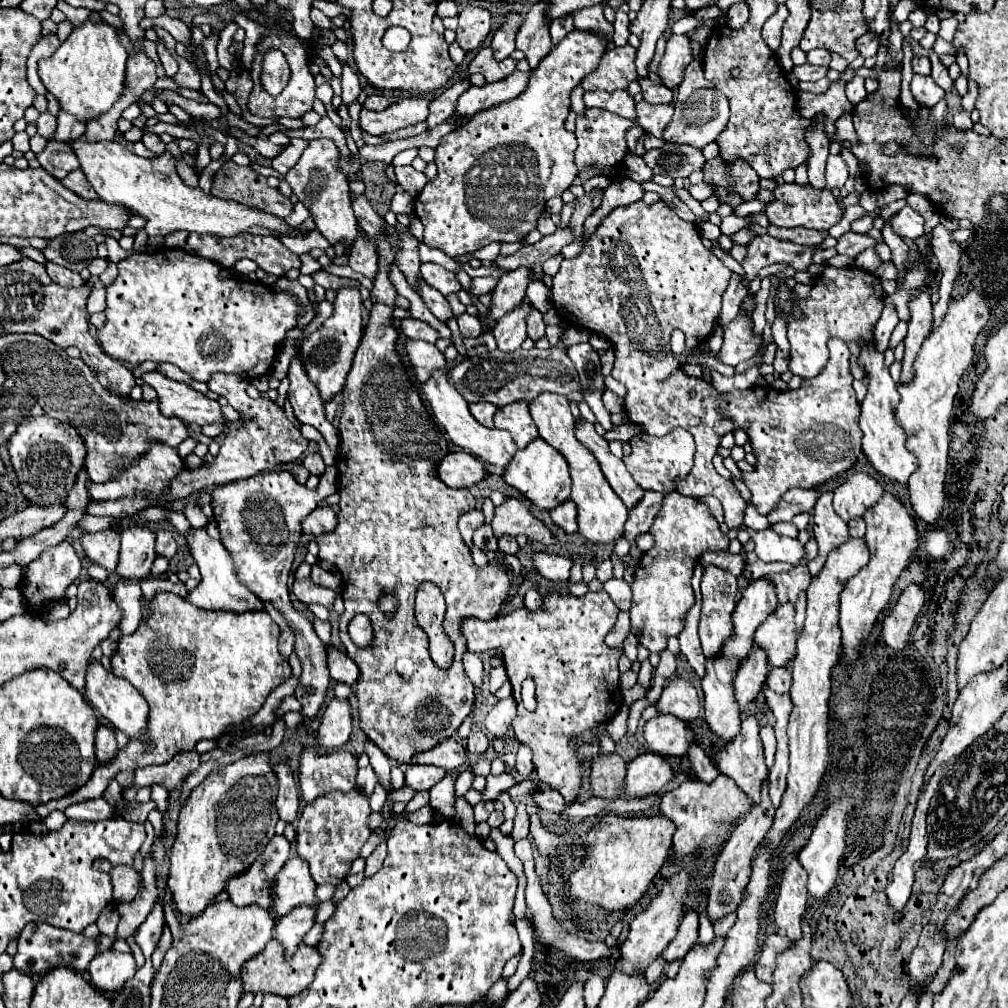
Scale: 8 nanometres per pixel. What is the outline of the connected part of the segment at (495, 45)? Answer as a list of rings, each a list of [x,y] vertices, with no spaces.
[[[508,12],[504,24],[494,32],[492,36],[492,50],[494,50],[494,58],[502,60],[506,56],[512,54],[514,50],[514,40],[516,40],[516,32],[522,24],[522,14],[520,12]]]

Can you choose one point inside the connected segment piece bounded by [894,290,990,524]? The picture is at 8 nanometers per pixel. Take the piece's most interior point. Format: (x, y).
(926, 402)

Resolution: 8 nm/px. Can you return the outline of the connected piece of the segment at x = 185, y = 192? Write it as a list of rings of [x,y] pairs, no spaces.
[[[78,138],[70,142],[74,148],[80,166],[94,186],[96,194],[108,204],[120,204],[130,214],[138,214],[146,218],[144,230],[148,236],[168,236],[172,232],[196,232],[196,234],[214,234],[214,236],[238,236],[248,232],[254,226],[262,226],[270,232],[276,232],[278,238],[282,236],[308,236],[310,232],[300,232],[298,228],[290,226],[286,220],[278,216],[264,214],[258,208],[242,206],[240,202],[230,202],[206,194],[200,186],[188,186],[180,174],[176,172],[176,158],[166,150],[158,158],[140,158],[116,140],[112,142],[88,142]]]

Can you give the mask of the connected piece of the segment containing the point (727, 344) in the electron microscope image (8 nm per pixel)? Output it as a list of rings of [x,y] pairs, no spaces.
[[[746,298],[742,308],[746,310],[744,316],[736,316],[728,326],[724,326],[724,344],[718,358],[728,366],[736,366],[752,358],[762,344],[762,338],[756,338],[752,334],[752,326],[748,324],[748,314],[754,310],[754,300]]]

